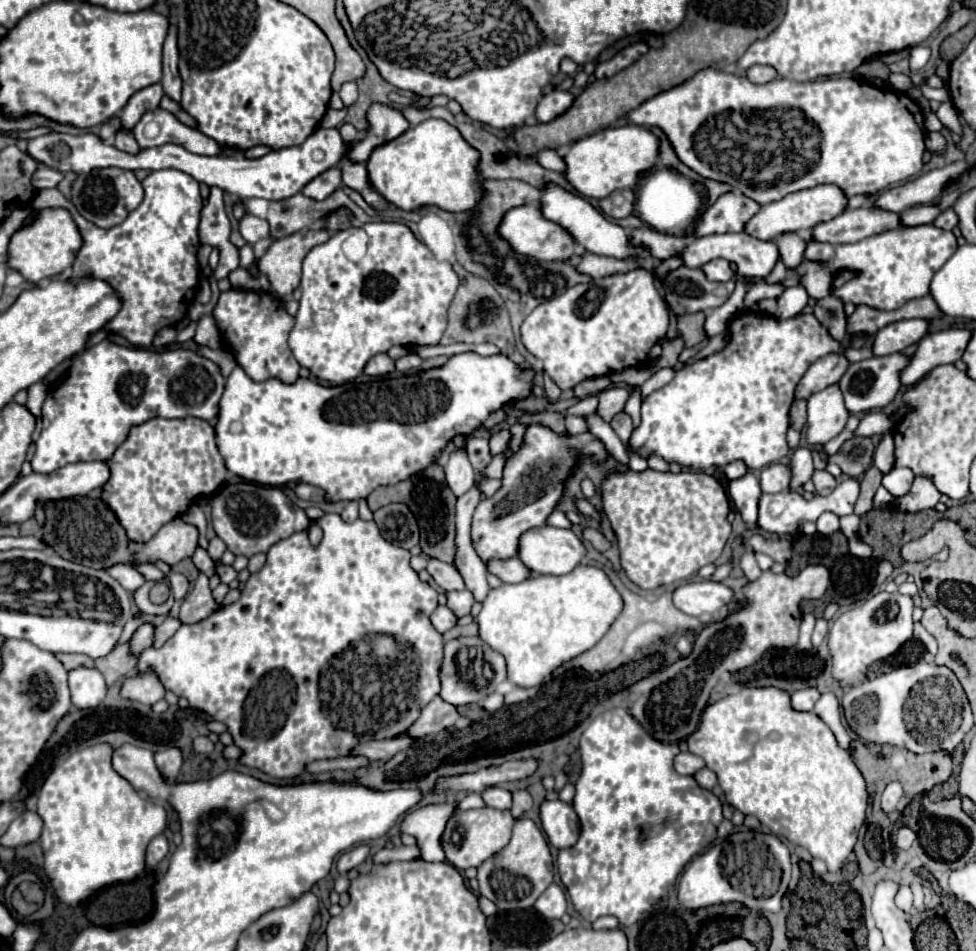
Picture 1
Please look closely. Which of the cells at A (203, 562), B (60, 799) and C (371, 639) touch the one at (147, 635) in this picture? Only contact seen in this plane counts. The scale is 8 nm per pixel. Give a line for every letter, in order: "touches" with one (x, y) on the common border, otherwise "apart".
A: apart
B: apart
C: touches (144, 651)

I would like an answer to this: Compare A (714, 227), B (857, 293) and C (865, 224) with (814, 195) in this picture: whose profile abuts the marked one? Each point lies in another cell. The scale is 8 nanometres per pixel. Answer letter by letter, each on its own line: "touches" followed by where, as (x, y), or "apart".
A: touches (750, 216)
B: apart
C: touches (825, 220)

